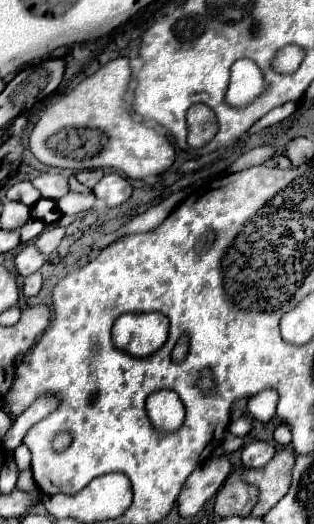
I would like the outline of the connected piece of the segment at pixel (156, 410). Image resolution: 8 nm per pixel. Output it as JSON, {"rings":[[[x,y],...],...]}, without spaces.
{"rings":[[[161,390],[161,392],[153,392],[147,398],[147,414],[155,428],[163,432],[173,432],[183,424],[185,408],[175,392]]]}

